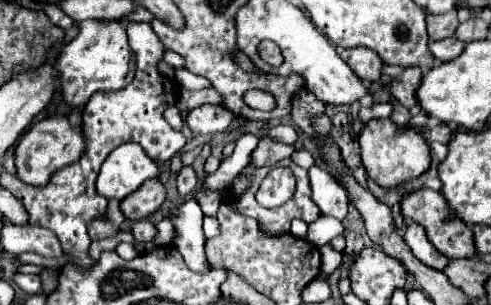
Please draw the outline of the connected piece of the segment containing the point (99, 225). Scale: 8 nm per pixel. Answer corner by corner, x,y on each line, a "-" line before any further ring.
108,201
106,215
100,219
94,219
87,225
88,235
92,241
102,241
112,237
120,230
120,224
125,220
122,211
118,209
118,201

